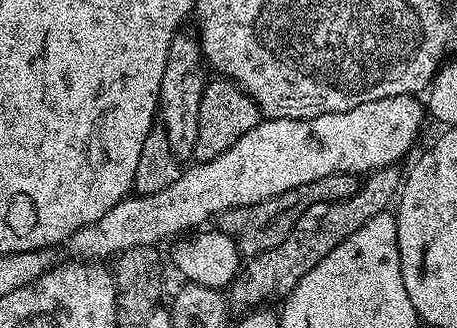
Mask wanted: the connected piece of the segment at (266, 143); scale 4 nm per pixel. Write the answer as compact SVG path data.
M393 95L389 99L373 99L373 103L361 103L361 107L353 107L340 113L326 113L309 119L270 119L260 120L253 131L245 131L229 151L217 155L212 161L200 161L192 164L192 169L184 168L180 172L177 183L165 187L165 191L128 195L117 202L97 223L89 223L74 233L66 242L65 249L72 253L72 258L84 261L99 261L114 258L126 249L142 249L155 247L166 237L178 238L188 231L198 230L206 226L207 220L218 218L227 209L245 207L247 204L261 203L273 199L283 192L292 191L302 184L322 179L334 173L353 173L366 175L387 165L399 165L402 157L415 145L419 137L419 128L425 121L425 105L415 95Z

